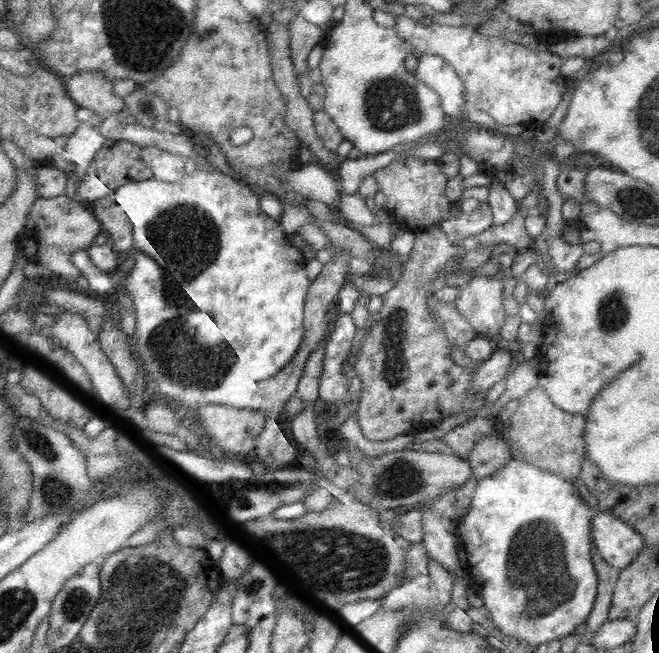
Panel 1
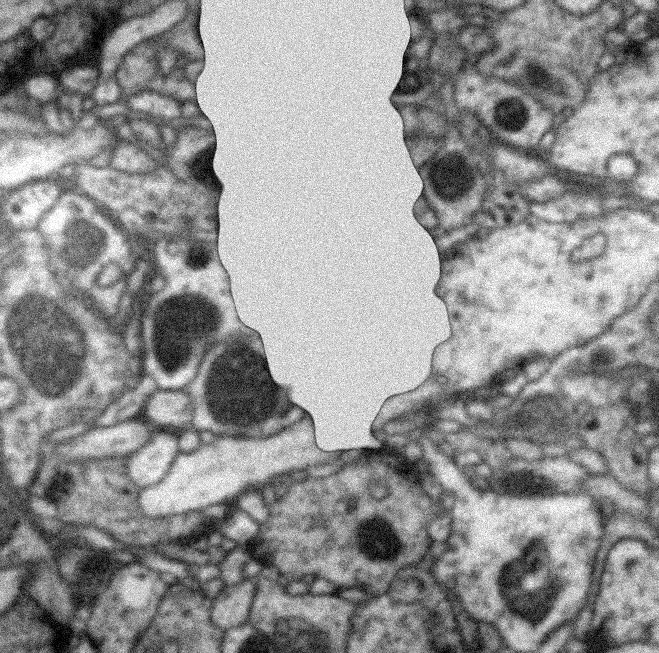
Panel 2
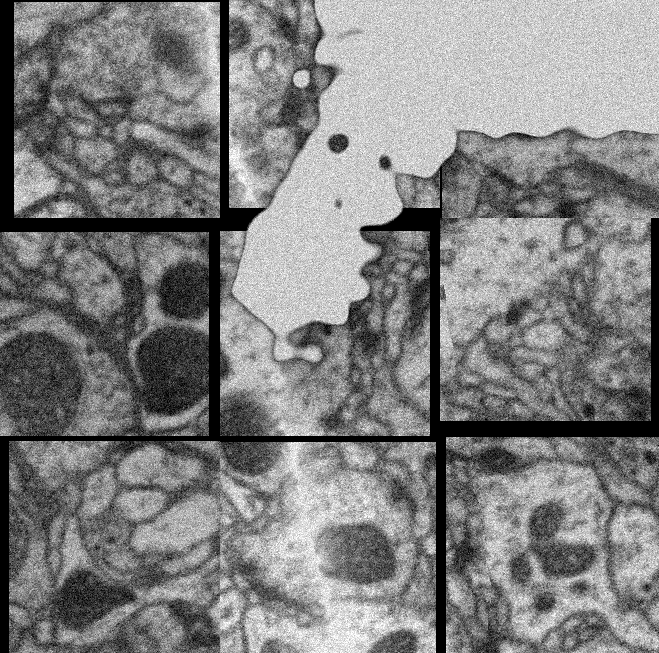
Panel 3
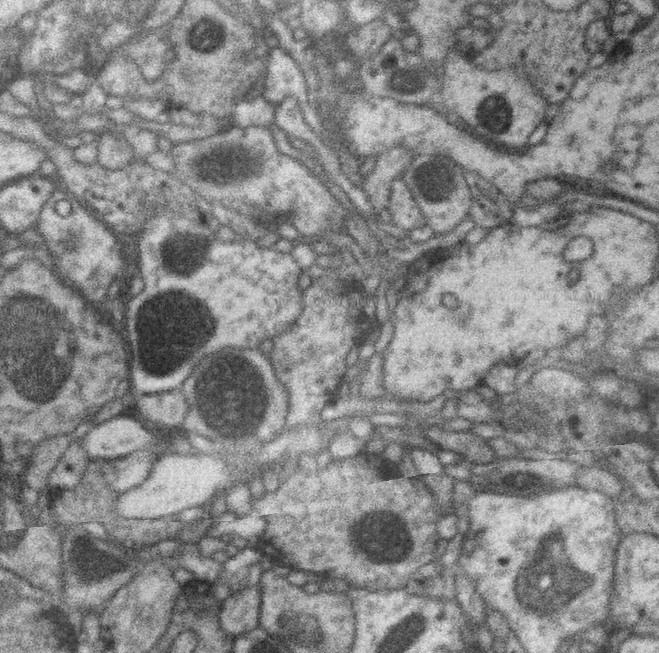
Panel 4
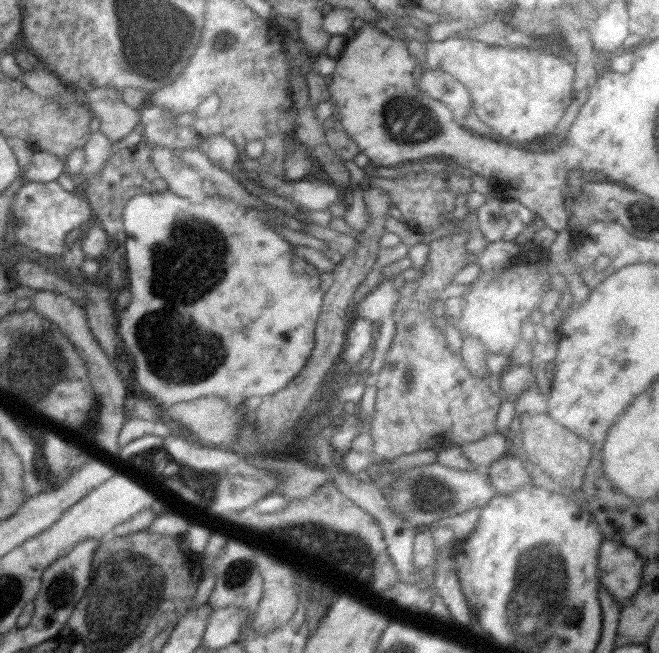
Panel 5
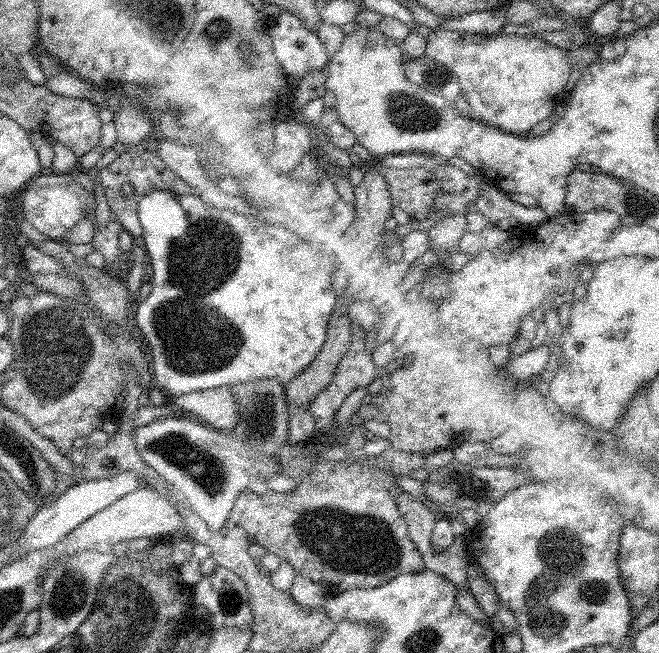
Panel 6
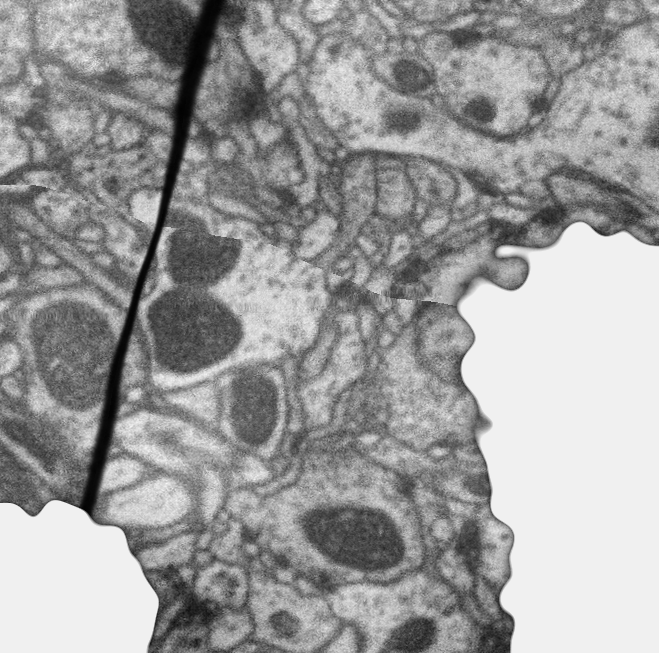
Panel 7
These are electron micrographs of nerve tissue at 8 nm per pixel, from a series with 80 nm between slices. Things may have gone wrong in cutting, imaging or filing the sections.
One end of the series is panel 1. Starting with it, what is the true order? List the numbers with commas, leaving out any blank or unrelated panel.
1, 5, 6, 7, 3, 4, 2

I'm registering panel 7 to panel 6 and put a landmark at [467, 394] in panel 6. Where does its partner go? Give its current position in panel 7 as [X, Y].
[459, 393]

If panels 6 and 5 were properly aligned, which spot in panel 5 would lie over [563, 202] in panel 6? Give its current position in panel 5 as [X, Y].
[567, 213]

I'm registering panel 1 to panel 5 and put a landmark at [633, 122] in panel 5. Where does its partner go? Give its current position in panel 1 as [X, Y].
[622, 109]

